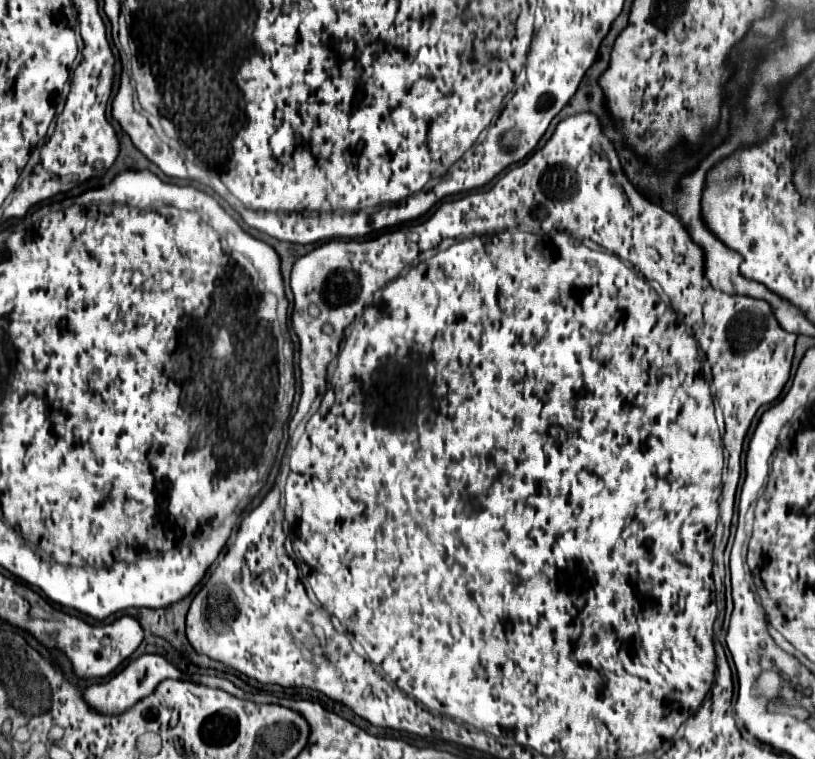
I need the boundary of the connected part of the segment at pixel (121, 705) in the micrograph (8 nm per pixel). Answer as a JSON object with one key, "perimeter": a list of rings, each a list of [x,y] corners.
{"perimeter":[[[143,654],[139,658],[135,658],[133,662],[129,662],[121,674],[117,674],[115,678],[109,678],[107,682],[97,682],[97,684],[91,684],[87,690],[85,690],[85,700],[87,704],[91,704],[91,708],[103,712],[103,714],[119,714],[127,708],[131,708],[135,702],[139,702],[141,698],[149,696],[155,686],[161,682],[161,680],[167,680],[167,678],[177,678],[177,680],[187,680],[189,676],[185,672],[181,672],[179,668],[175,668],[171,662],[167,662],[163,656],[159,654]]]}

